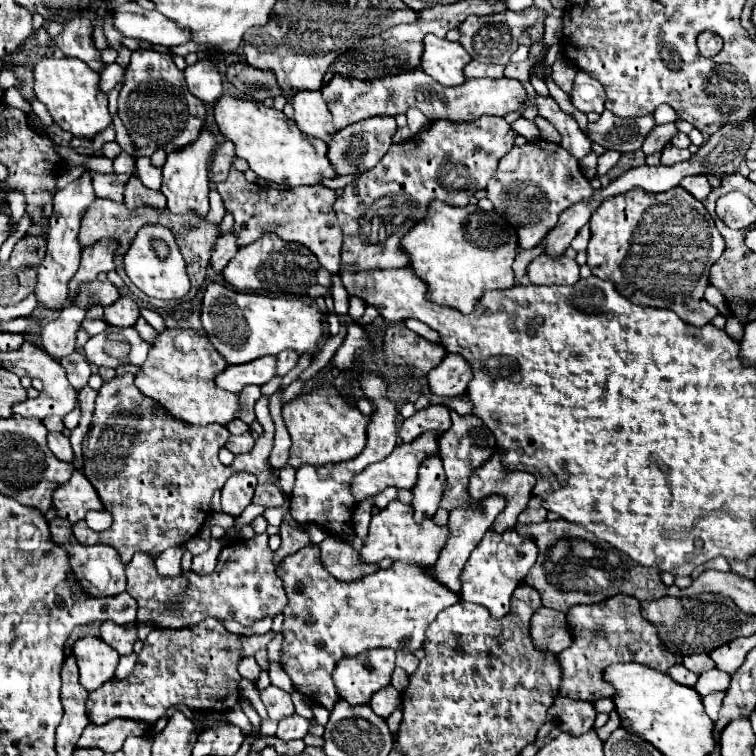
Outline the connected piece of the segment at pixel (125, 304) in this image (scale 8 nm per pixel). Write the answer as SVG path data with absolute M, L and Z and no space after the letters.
M125 296L105 308L105 322L109 326L127 328L127 326L133 326L137 318L139 318L139 306L131 298L125 298Z

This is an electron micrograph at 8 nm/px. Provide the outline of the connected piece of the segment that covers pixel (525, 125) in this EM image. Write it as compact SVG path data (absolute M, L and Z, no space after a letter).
M519 118L517 122L511 124L511 128L513 128L517 134L525 136L527 140L539 140L539 128L535 126L535 122L529 122L529 120L525 120L525 118Z

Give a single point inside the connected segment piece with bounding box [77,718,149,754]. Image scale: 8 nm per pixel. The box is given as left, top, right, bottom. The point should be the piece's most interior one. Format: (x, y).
(110, 737)

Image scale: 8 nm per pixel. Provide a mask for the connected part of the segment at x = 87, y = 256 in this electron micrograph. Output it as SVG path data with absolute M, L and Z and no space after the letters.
M103 239L91 248L83 248L79 272L75 274L75 278L69 284L69 302L75 298L75 292L77 292L81 282L95 280L99 272L115 270L115 260L113 258L115 258L117 248L119 248L119 244L115 239Z

